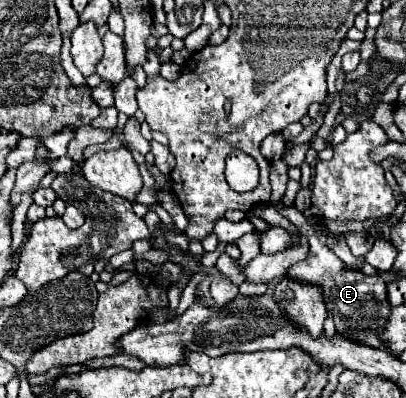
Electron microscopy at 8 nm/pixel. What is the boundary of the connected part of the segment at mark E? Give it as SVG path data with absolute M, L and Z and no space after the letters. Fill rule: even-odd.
M281 201L275 206L277 211L290 223L294 223L302 233L306 233L308 241L310 241L310 251L306 261L302 261L300 265L292 265L288 269L288 277L296 277L298 281L306 281L312 285L322 285L324 289L324 301L326 301L326 309L330 315L334 315L334 323L336 323L336 331L342 333L344 337L350 337L352 341L358 341L362 345L370 345L382 351L388 351L386 345L380 341L380 327L388 321L390 315L390 303L386 301L386 283L372 275L364 275L360 271L344 271L344 263L326 247L326 237L328 231L322 229L322 223L310 223L306 221L303 213L298 211L294 206L285 207Z

